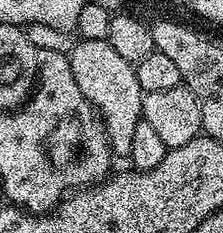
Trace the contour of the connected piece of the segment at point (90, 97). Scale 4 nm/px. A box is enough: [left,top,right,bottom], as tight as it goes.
[69,39,145,157]

